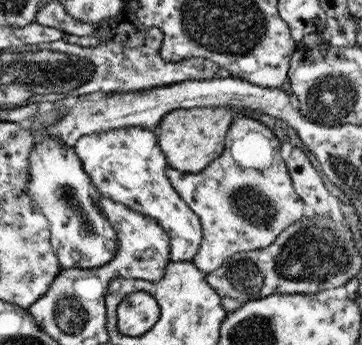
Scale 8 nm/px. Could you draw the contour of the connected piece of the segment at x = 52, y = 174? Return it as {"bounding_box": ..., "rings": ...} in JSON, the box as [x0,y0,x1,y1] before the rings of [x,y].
{"bounding_box":[28,136,120,270],"rings":[[[46,136],[44,141],[36,141],[28,160],[28,194],[48,219],[52,250],[61,268],[91,270],[116,258],[120,242],[115,228],[99,209],[102,196],[84,172],[76,149],[64,147],[54,136]]]}

